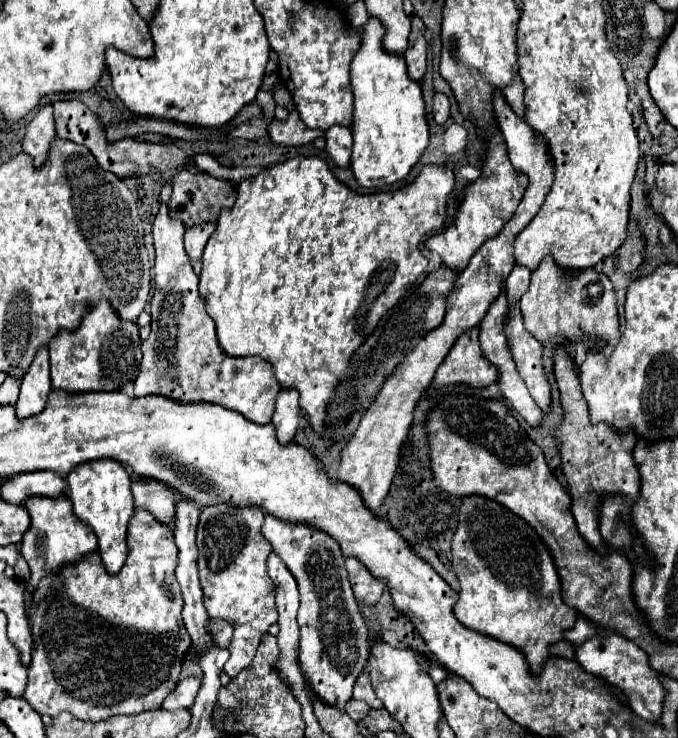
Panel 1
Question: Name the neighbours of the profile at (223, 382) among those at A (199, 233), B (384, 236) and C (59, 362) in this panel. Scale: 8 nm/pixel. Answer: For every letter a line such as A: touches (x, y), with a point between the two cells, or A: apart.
A: touches (184, 246)
B: touches (221, 347)
C: touches (139, 369)

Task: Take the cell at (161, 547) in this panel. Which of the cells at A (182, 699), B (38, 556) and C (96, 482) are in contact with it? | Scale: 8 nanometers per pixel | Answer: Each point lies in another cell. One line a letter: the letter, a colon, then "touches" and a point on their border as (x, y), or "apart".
A: touches (169, 692)
B: touches (63, 569)
C: touches (126, 551)

